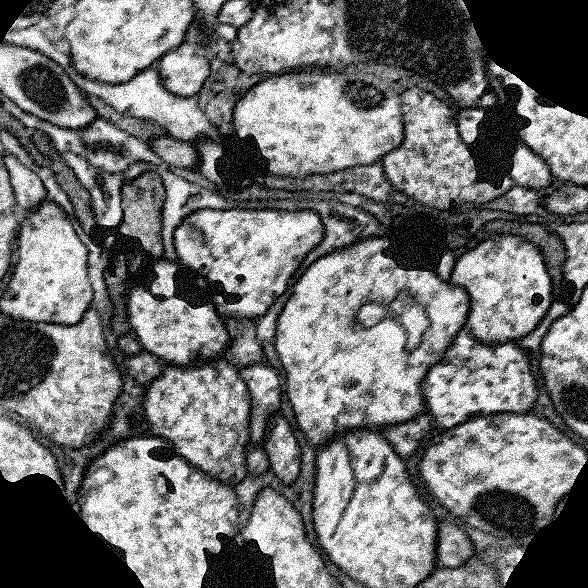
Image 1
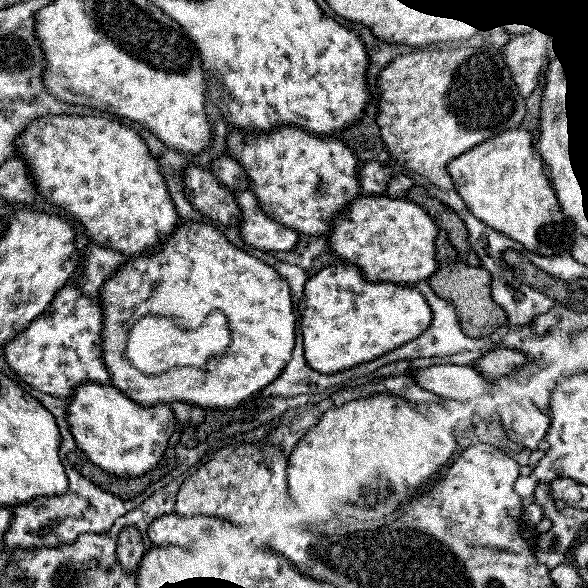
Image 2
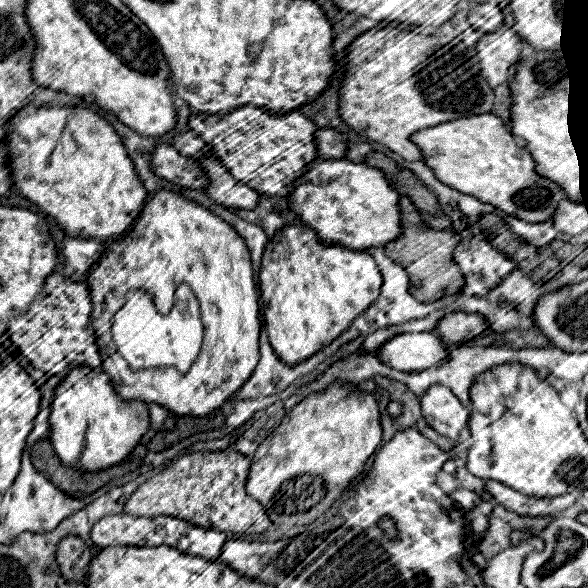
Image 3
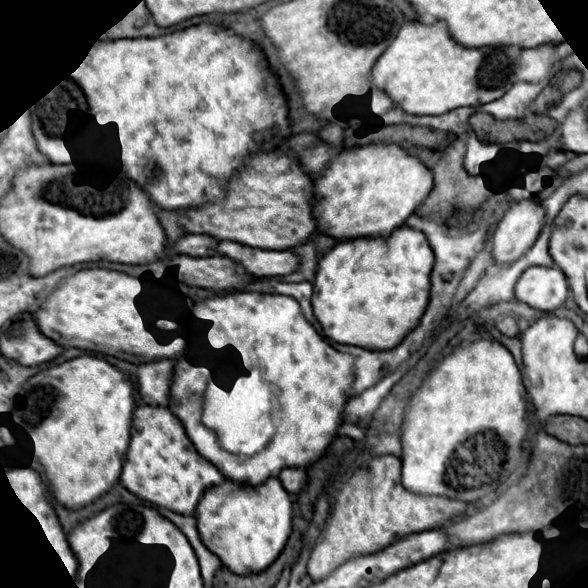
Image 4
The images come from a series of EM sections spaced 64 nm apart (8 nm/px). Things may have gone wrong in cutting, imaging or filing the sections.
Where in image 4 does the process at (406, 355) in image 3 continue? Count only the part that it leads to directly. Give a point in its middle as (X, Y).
(521, 227)

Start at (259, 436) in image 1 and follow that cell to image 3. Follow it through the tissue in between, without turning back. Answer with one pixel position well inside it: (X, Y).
(224, 189)

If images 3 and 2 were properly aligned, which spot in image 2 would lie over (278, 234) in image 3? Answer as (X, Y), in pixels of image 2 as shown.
(322, 274)

